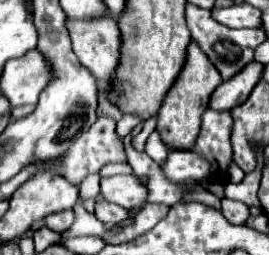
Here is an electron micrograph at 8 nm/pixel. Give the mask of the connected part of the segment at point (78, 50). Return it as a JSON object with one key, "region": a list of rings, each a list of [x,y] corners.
{"region":[[[101,16],[93,20],[65,20],[69,30],[73,52],[79,62],[103,84],[113,80],[117,60],[121,58],[121,34],[117,20],[111,16]]]}

